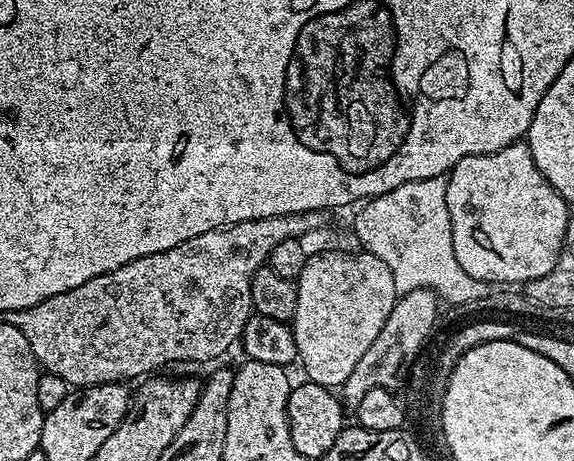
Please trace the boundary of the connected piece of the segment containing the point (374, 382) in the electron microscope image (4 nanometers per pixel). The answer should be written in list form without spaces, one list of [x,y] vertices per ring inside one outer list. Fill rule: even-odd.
[[[428,289],[410,291],[397,296],[394,311],[390,311],[390,319],[386,319],[382,331],[378,331],[378,339],[370,343],[366,355],[362,355],[362,360],[354,367],[354,371],[350,371],[350,379],[346,379],[342,387],[342,401],[349,410],[355,411],[358,403],[362,403],[362,398],[369,391],[399,390],[399,385],[407,379],[416,356],[423,351],[424,344],[427,343],[428,336],[436,325],[436,305],[438,306],[438,298]]]

